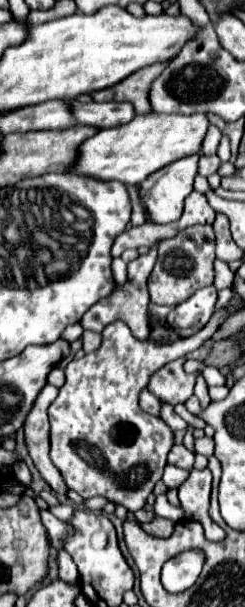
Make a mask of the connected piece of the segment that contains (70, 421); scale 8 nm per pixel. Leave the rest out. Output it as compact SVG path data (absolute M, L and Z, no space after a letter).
M221 310L211 322L189 338L181 338L173 344L157 346L147 342L139 342L133 338L129 326L125 322L111 322L101 332L103 342L97 350L85 354L81 360L73 360L65 368L65 384L59 388L57 400L49 406L51 420L51 460L61 472L65 484L81 494L83 498L103 496L113 504L125 506L129 512L141 510L145 506L147 496L153 492L153 486L161 480L163 466L167 460L167 452L173 446L173 432L161 418L145 414L139 406L139 394L147 386L151 374L159 370L163 364L185 356L187 352L197 350L203 342L207 342L219 328L225 318L225 310Z

